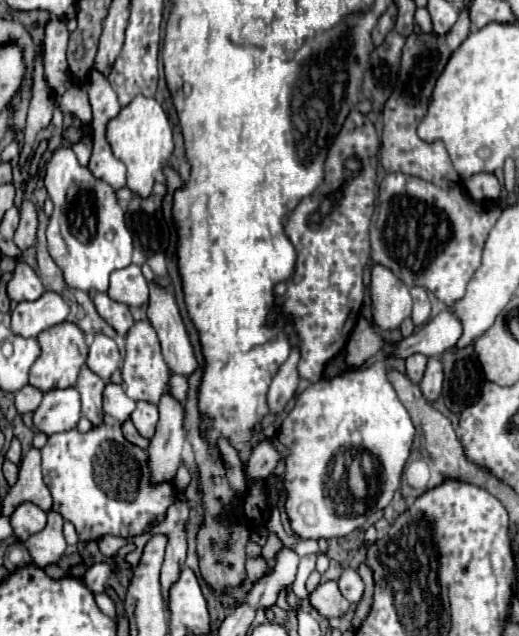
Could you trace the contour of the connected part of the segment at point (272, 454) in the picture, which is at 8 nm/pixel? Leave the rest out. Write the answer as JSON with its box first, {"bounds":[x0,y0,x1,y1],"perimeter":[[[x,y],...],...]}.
{"bounds":[244,439,282,483],"perimeter":[[[264,439],[254,447],[254,451],[246,463],[244,475],[248,477],[250,483],[254,483],[256,479],[266,479],[280,461],[282,461],[282,453],[276,447],[274,439]]]}

